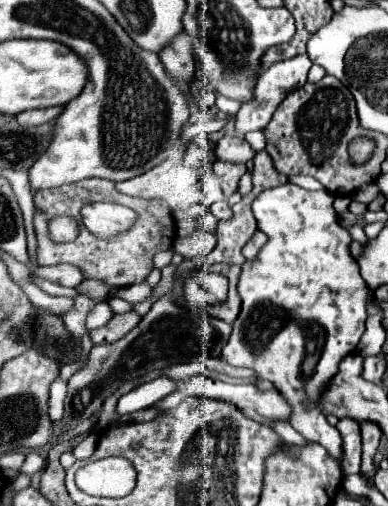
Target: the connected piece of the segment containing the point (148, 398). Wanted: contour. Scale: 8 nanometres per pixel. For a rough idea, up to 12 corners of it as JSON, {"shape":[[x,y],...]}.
{"shape":[[166,376],[144,382],[118,400],[118,414],[150,408],[174,392]]}

